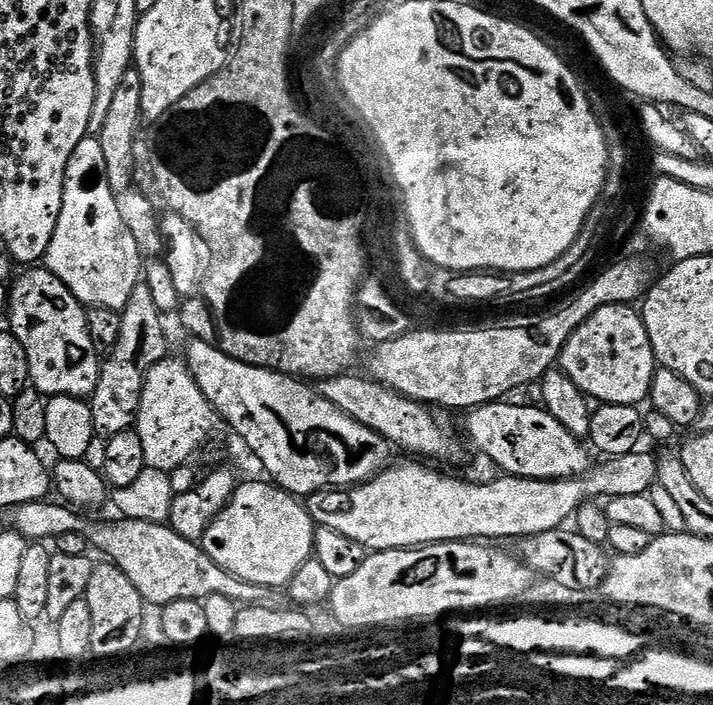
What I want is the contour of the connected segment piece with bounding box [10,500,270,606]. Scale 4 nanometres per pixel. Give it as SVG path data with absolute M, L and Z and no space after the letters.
M35 500L29 504L20 504L11 513L11 527L18 534L24 536L28 542L52 542L62 534L70 534L71 532L82 534L88 539L89 545L95 551L97 548L104 555L101 557L116 564L118 570L122 570L122 574L126 574L126 578L130 578L130 582L134 582L134 590L138 590L138 594L142 594L145 605L163 606L179 600L199 600L202 602L214 594L222 594L222 598L230 598L238 606L267 605L269 603L269 589L246 582L242 578L222 570L222 566L218 566L218 562L214 562L214 558L210 558L210 554L206 554L197 541L182 538L182 534L175 532L167 523L159 524L152 521L120 518L117 524L91 524L90 521L80 517L83 515L79 511L60 502L52 503L48 500Z

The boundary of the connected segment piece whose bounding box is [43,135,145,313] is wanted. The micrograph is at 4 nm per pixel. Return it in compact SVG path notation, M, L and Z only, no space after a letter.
M85 136L78 146L74 146L74 154L70 154L70 162L66 166L62 210L43 263L81 304L123 313L132 291L142 283L145 258L122 220L117 197L110 188L106 157L99 139Z

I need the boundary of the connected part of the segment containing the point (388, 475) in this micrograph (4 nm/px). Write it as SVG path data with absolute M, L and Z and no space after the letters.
M642 451L601 459L601 464L593 463L583 476L565 480L531 480L500 474L489 484L471 484L435 472L424 462L392 462L362 484L312 493L307 497L306 507L319 527L338 530L338 534L354 538L354 542L372 552L420 548L423 544L445 544L451 540L515 542L523 536L564 528L584 503L599 501L599 496L649 493L657 483L657 457Z

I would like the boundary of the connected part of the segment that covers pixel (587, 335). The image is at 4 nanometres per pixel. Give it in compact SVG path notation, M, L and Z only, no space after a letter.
M627 304L602 306L602 310L590 314L590 318L570 334L558 361L559 371L565 372L585 397L596 399L601 405L643 405L648 400L657 367L643 315Z

